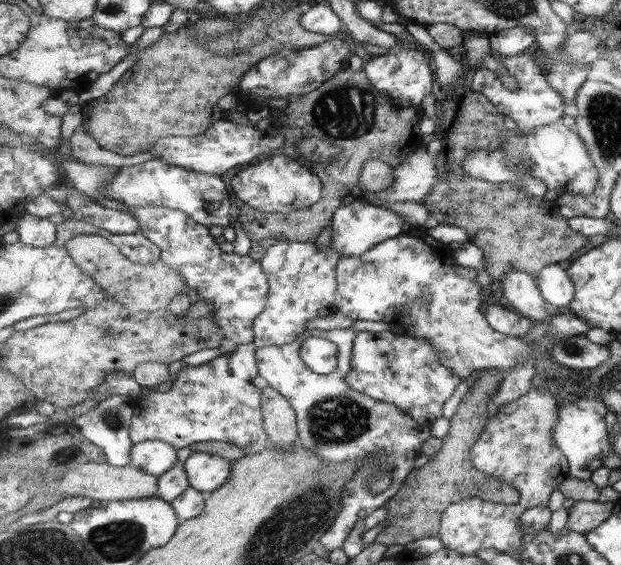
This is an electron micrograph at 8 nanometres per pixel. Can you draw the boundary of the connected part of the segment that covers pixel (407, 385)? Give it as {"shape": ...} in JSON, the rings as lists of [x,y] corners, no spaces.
{"shape":[[[386,331],[384,334],[357,332],[352,350],[352,370],[348,385],[382,403],[398,406],[412,415],[420,425],[431,428],[444,416],[444,405],[463,387],[454,370],[444,366],[438,352],[428,340]]]}

